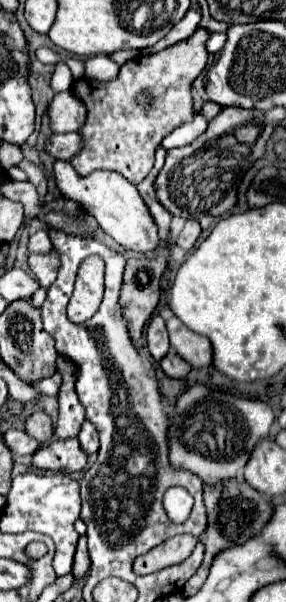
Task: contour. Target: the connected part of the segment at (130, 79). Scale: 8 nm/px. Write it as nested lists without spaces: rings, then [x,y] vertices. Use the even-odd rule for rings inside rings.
[[[198,28],[190,38],[162,52],[128,60],[120,68],[116,80],[98,82],[80,78],[78,82],[74,82],[72,92],[88,108],[88,120],[80,130],[80,134],[84,136],[84,152],[78,152],[70,160],[80,176],[86,176],[94,170],[114,170],[128,178],[132,184],[138,184],[152,170],[154,152],[160,146],[160,140],[180,124],[186,124],[194,118],[190,88],[196,76],[206,68],[208,38],[210,32]],[[142,90],[152,92],[150,106],[140,106],[136,102],[136,96]]]

